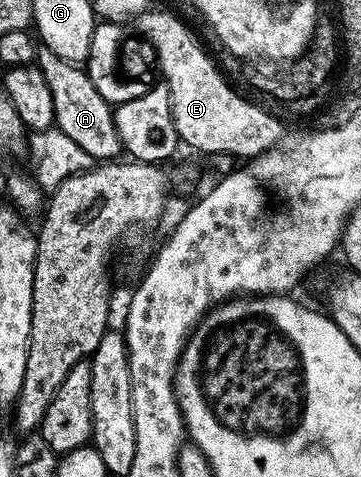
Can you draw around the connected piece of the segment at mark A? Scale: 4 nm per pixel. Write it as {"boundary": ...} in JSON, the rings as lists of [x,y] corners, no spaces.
{"boundary":[[[37,47],[36,64],[42,70],[42,78],[46,78],[46,86],[50,86],[50,95],[54,98],[55,127],[59,128],[66,138],[78,142],[86,154],[92,156],[96,162],[112,162],[121,155],[120,139],[116,129],[116,117],[113,105],[98,94],[94,82],[90,82],[87,71],[81,65],[66,62],[64,58],[58,58],[48,48]]]}

